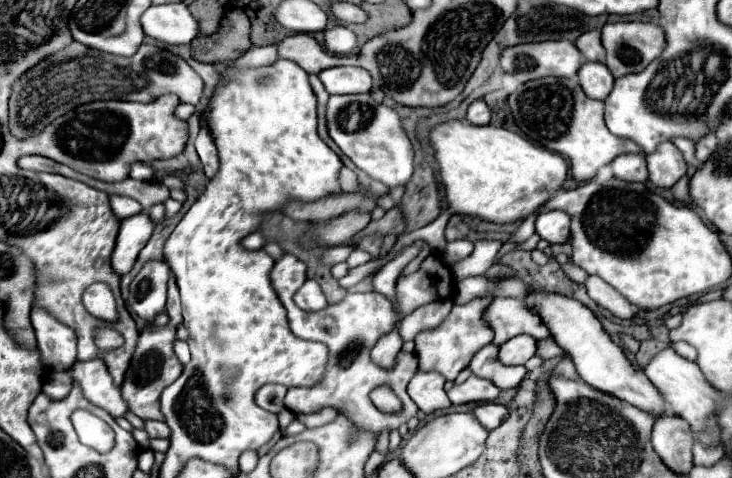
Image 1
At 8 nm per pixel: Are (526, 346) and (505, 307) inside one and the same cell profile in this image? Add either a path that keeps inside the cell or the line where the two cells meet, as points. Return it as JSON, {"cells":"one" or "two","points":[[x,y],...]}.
{"cells":"two","points":[[498,348],[502,344],[505,344],[508,340],[510,340],[510,338],[522,334],[532,336],[532,338],[535,338],[537,341]]}

